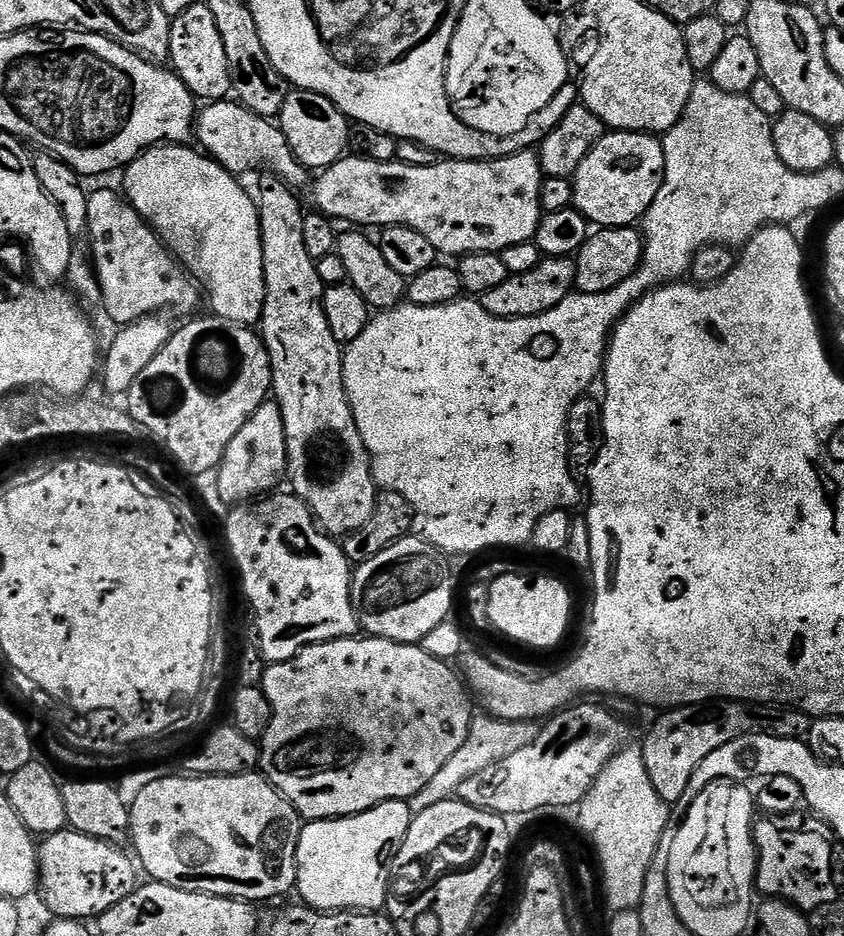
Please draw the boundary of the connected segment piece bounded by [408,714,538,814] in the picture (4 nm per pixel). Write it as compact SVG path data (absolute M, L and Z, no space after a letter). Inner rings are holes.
M487 714L481 715L481 717L481 720L480 717L473 719L472 729L468 732L466 742L462 742L462 746L456 751L454 758L450 758L450 762L446 762L446 766L442 766L442 770L438 770L438 774L434 774L434 778L430 778L430 782L426 782L426 786L422 786L422 790L418 790L418 794L414 794L408 799L408 805L414 814L449 799L450 794L455 793L456 788L462 782L466 782L466 778L470 778L470 774L478 774L478 770L499 760L510 758L510 754L514 754L514 750L522 750L522 746L529 744L538 731L537 725L532 722L497 720L495 716Z

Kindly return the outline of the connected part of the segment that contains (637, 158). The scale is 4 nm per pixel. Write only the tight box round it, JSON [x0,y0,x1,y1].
[572,131,664,228]

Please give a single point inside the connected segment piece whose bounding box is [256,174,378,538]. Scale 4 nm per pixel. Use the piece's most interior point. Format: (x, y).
(328, 466)

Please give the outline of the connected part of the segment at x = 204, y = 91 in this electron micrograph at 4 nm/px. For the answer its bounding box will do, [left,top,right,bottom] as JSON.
[168,2,232,102]

